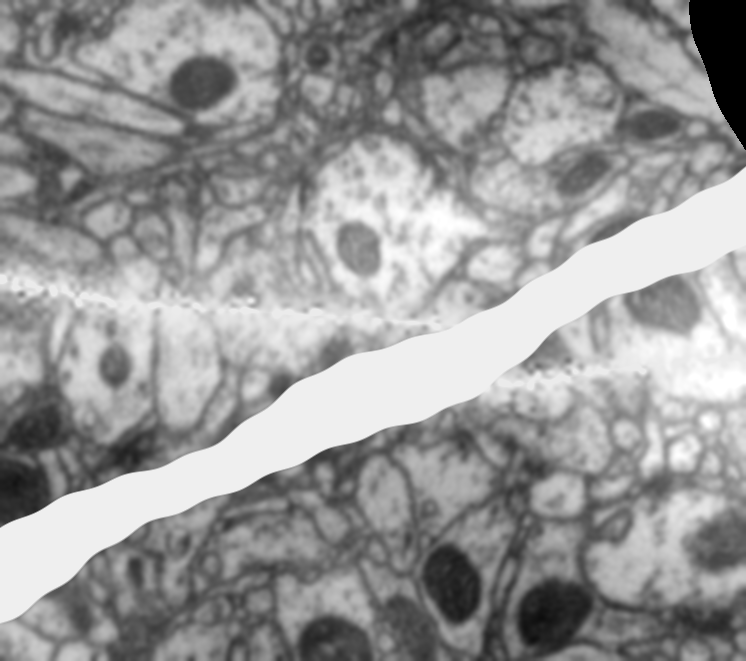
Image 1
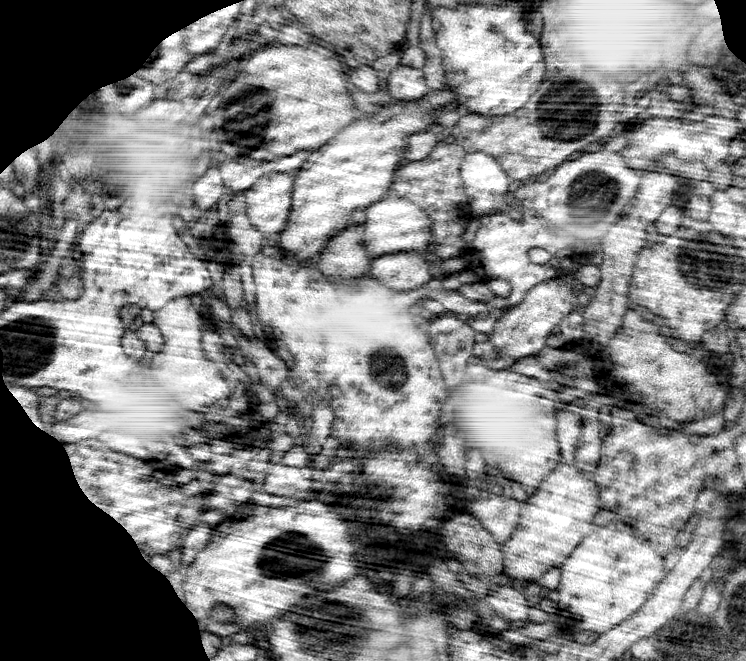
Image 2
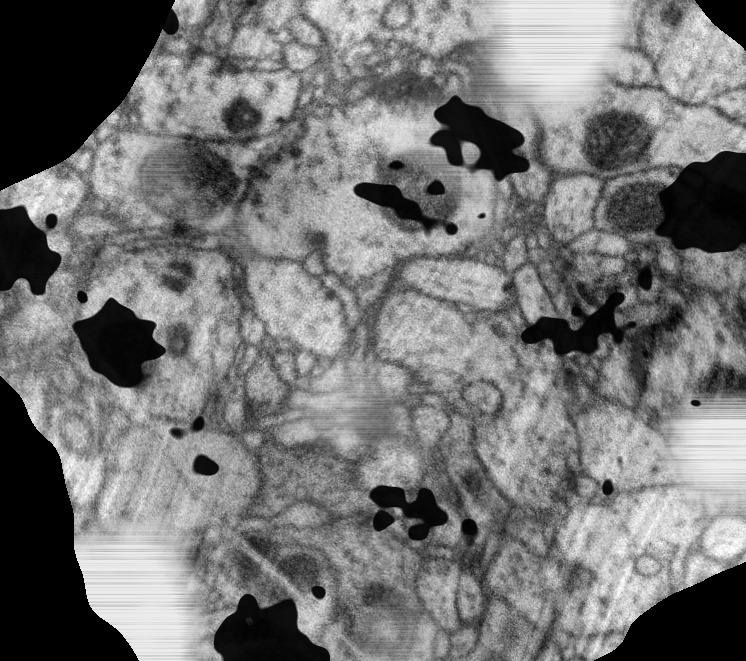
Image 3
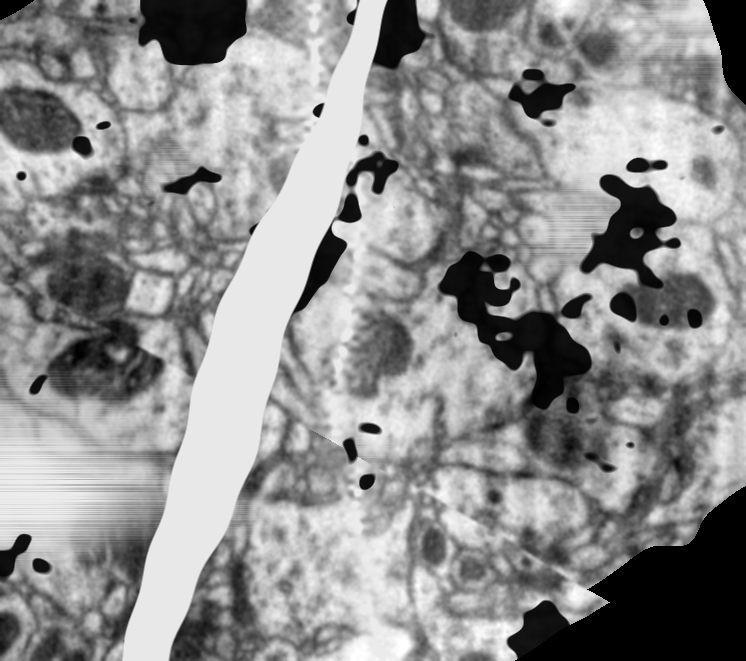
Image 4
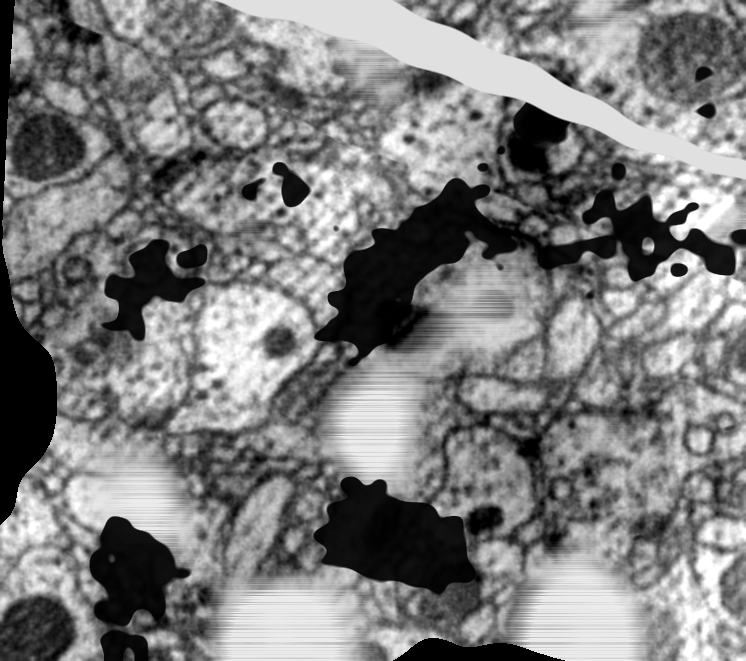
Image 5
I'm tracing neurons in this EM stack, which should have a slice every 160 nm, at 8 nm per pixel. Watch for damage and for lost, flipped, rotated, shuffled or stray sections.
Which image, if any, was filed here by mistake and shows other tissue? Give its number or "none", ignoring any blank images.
5

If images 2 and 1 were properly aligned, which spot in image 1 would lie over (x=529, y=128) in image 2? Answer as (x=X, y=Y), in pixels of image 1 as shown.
(x=564, y=563)

